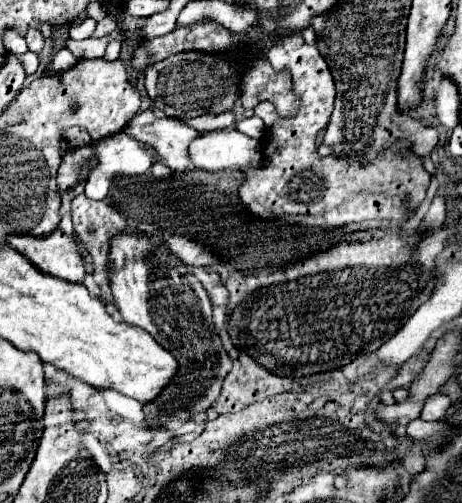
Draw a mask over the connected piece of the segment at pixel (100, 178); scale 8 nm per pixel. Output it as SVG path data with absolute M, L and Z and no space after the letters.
M119 132L115 136L109 136L107 140L99 140L95 144L91 144L93 152L95 152L95 158L97 158L97 164L91 168L89 172L89 180L85 184L85 196L89 196L91 200L103 200L109 192L109 186L117 180L117 178L123 178L123 176L141 176L145 174L153 160L159 160L157 154L149 154L141 148L141 144L133 138L129 138L125 132Z

